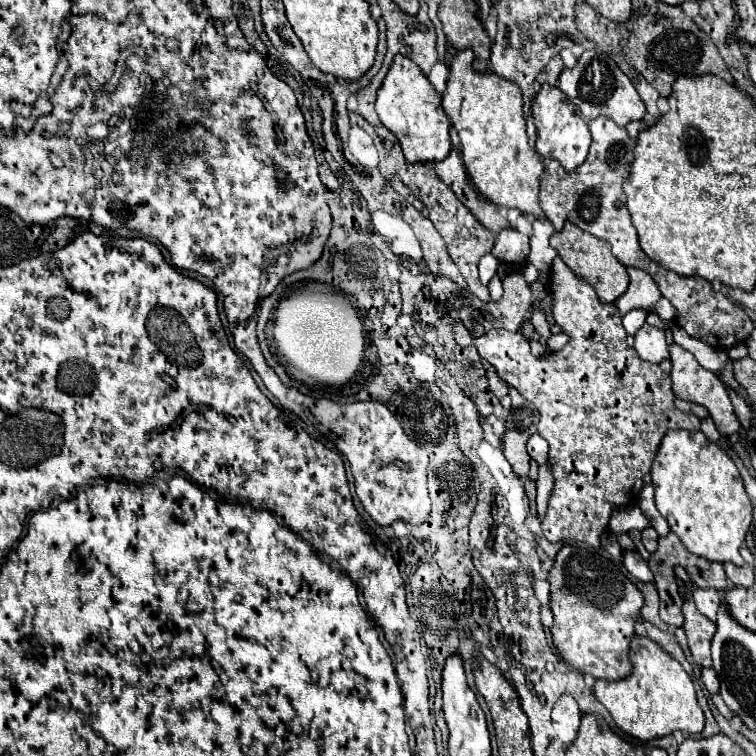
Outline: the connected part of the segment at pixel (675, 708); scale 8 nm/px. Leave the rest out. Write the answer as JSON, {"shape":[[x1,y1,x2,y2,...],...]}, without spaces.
{"shape":[[638,635,630,643,628,657,630,657,630,663,632,663,632,673,626,679,620,679,620,681,598,679,594,683,596,699,610,711,614,723,626,735,632,735,640,741,666,737,674,731,682,731,684,735,700,735,700,731,704,729,704,713,702,713,702,709,696,701,696,691,694,691,694,685,690,681,690,675,682,669,682,665,676,663,676,659,672,659,666,651,662,651,652,639,638,637]]}

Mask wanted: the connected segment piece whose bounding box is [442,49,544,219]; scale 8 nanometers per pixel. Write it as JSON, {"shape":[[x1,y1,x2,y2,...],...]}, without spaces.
{"shape":[[468,49,460,51,450,65,442,107,458,131,462,159,476,189,498,207,516,207,522,215,544,219,544,211,538,203,538,181,544,163,528,145,520,89,494,73,476,73,472,69,472,51]]}

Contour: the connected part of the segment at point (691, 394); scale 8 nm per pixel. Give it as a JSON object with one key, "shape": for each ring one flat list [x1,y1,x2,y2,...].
{"shape":[[672,343,670,345,670,361,672,361,672,371,670,371,670,377,672,377,672,391,678,399,686,399,686,401,692,401,692,403,698,403,702,407,706,407,710,411,710,417,714,419,716,423,716,429,728,437,732,433,738,433,740,431,740,423,734,415,734,409,730,405,730,397,728,397,728,391,726,391,726,385,718,379,716,373,712,371,706,371,704,367,700,367,700,363,696,361,696,357,686,351,684,347]]}

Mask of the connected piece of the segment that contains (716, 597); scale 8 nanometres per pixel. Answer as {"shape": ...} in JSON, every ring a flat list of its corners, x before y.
{"shape":[[696,589,694,591,694,603,702,615,716,621,716,613,720,607,720,593,716,589]]}

